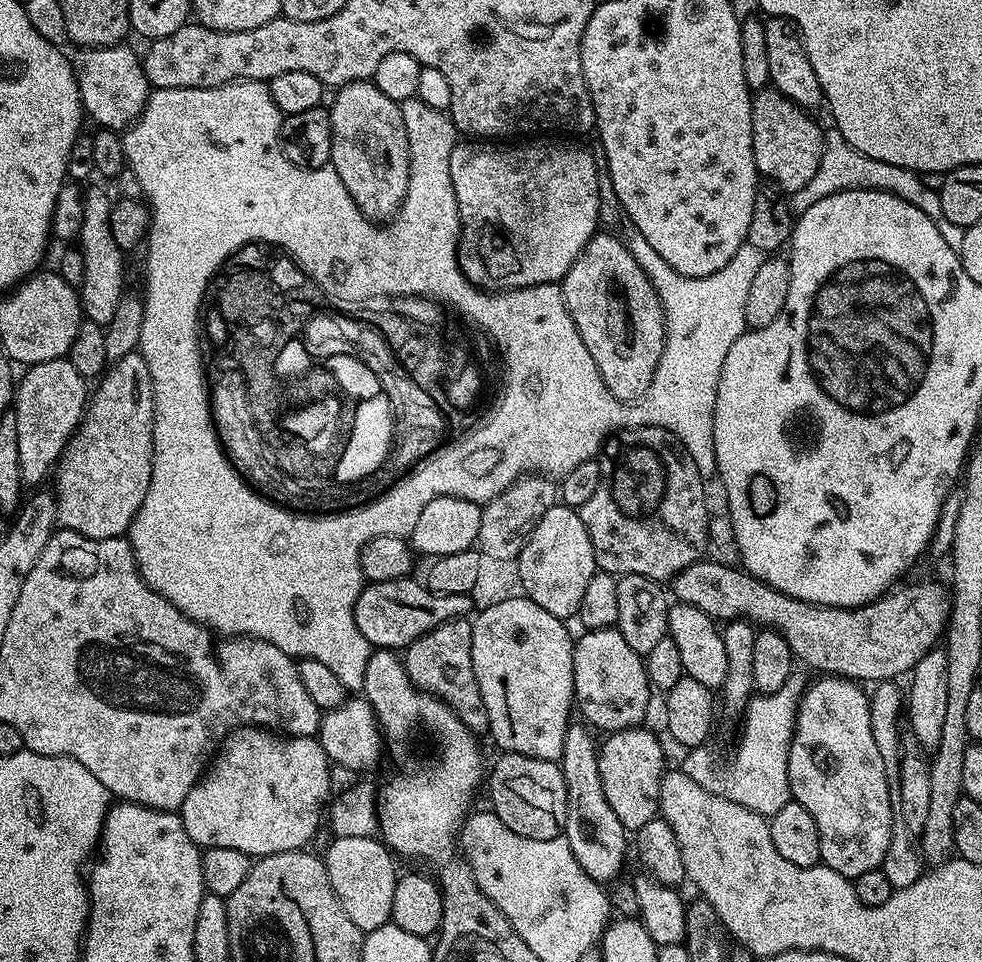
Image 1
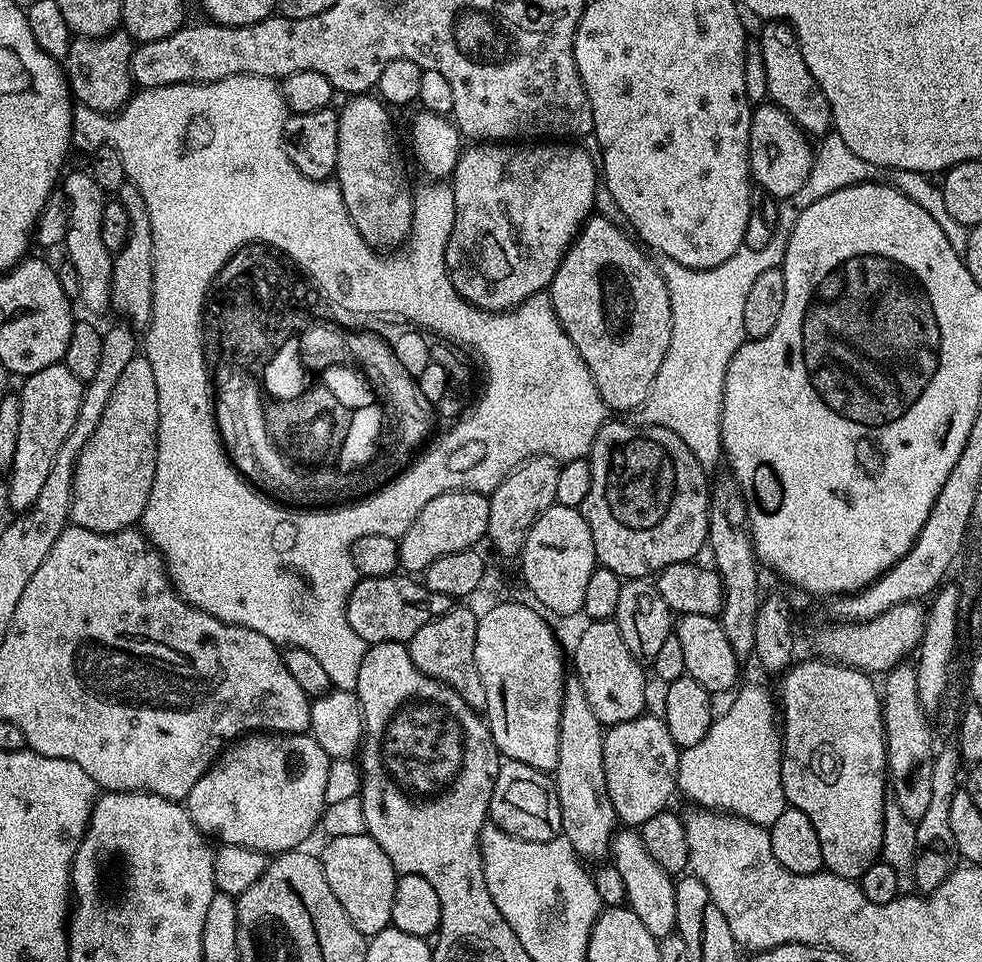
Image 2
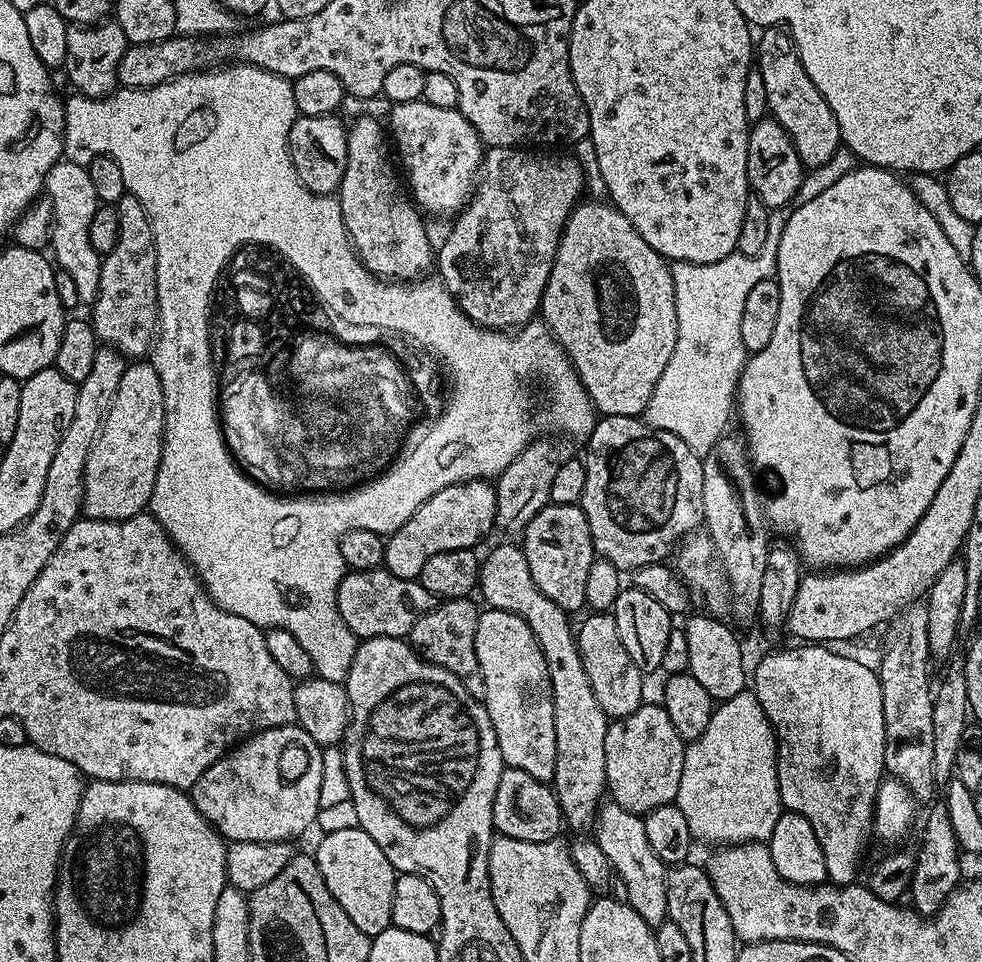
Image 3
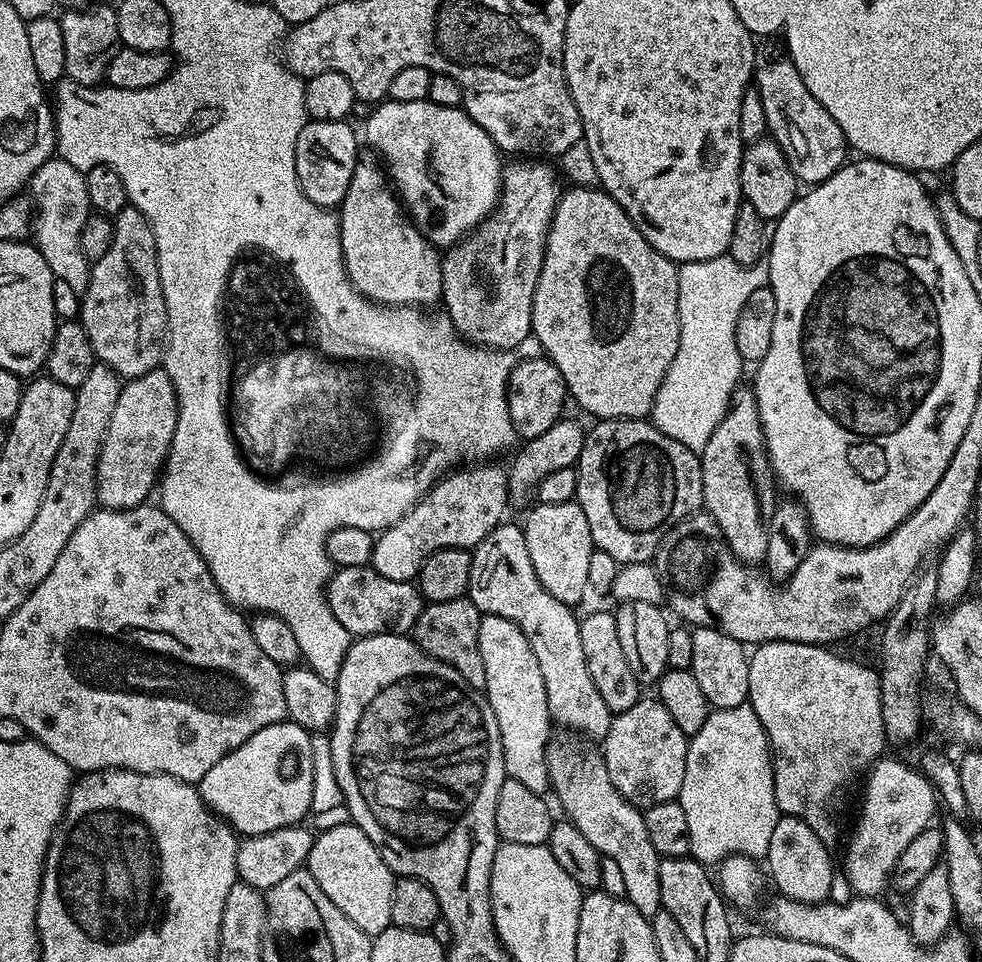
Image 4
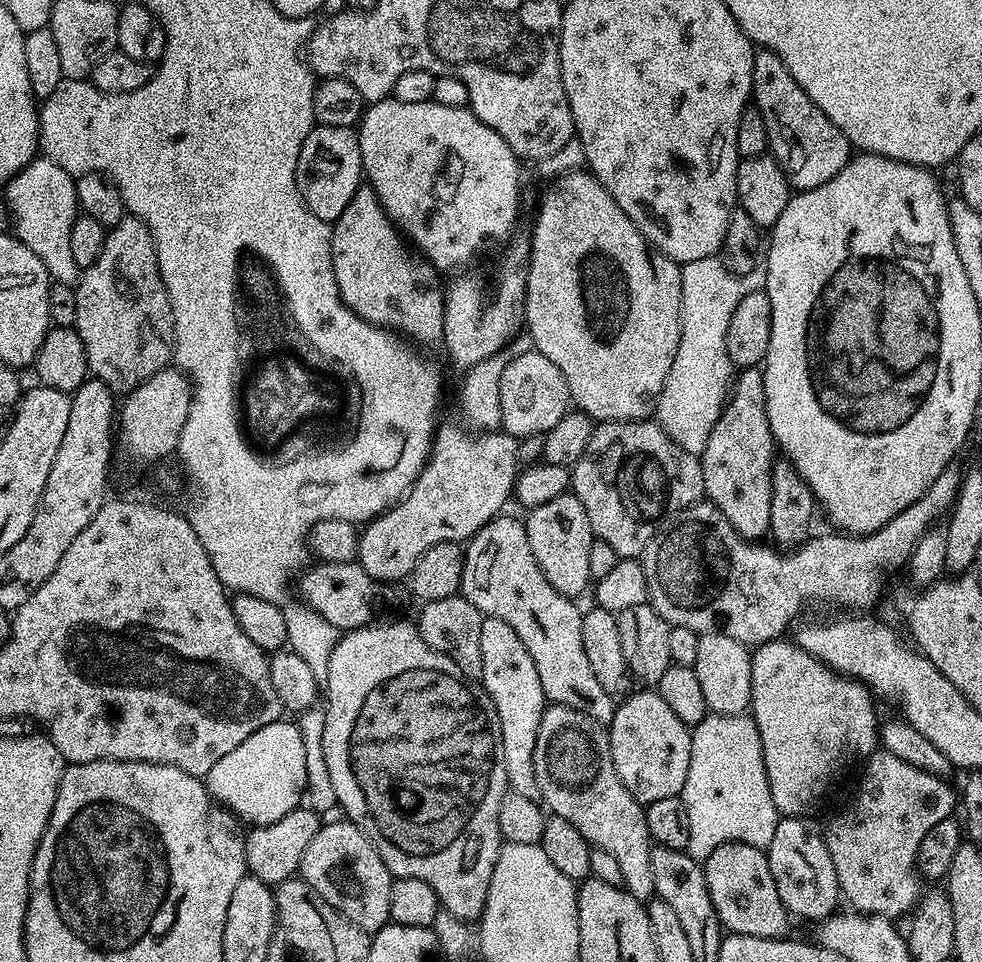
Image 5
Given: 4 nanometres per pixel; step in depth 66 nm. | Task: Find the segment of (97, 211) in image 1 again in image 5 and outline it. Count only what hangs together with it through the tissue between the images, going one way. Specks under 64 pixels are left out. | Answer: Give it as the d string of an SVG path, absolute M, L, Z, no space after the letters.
M37 158L13 176L3 189L3 203L8 206L10 228L17 240L21 240L46 266L49 277L58 284L75 285L80 280L81 269L74 262L70 251L70 230L80 212L75 179L60 164L47 158Z

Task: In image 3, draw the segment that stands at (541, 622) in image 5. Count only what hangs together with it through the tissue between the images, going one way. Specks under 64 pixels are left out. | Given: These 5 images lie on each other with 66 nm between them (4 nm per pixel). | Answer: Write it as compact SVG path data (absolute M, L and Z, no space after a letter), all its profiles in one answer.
M519 543L500 544L483 557L480 566L479 595L484 595L488 608L506 610L510 614L518 614L530 626L534 638L538 638L538 646L542 646L542 654L546 658L546 666L550 674L550 686L554 698L554 734L556 735L556 778L554 791L560 804L560 815L576 834L583 833L583 828L591 829L596 823L596 813L600 811L606 796L606 730L610 718L598 706L598 698L594 698L594 690L590 690L590 678L586 678L586 670L582 666L580 651L576 645L574 624L571 624L569 613L563 612L538 586L534 586L534 578L530 578L530 566L526 566L526 554Z

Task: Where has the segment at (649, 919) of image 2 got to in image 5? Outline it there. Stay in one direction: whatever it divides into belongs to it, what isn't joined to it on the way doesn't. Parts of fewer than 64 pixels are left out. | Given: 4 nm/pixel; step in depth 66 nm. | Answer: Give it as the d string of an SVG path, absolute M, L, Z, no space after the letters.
M549 703L542 714L542 722L538 724L538 742L534 746L534 772L538 777L538 790L543 807L549 813L561 815L566 821L573 823L593 849L601 848L606 855L612 856L617 870L620 871L622 887L630 895L642 902L653 899L656 891L654 873L650 871L650 854L654 841L646 826L645 805L639 804L630 794L630 790L622 786L622 778L618 778L618 770L614 770L607 727L570 706Z

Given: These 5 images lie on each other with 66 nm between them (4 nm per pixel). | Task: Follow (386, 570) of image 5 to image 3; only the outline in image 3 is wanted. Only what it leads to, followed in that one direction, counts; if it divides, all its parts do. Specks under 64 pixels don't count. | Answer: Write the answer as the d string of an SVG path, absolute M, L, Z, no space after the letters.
M467 480L461 484L455 484L454 486L446 486L446 490L438 490L438 494L434 494L434 498L430 498L425 504L418 509L412 517L410 517L405 524L396 532L391 533L387 537L384 545L384 562L383 567L387 568L389 572L394 573L398 578L406 578L407 580L417 579L422 570L422 566L426 566L426 558L434 558L434 554L444 552L447 548L471 548L477 547L476 543L487 534L488 531L493 531L496 522L496 489L487 480Z

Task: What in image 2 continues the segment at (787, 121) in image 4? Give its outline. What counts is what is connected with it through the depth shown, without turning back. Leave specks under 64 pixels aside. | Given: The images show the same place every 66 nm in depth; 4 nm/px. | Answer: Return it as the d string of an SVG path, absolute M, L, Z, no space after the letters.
M770 20L763 25L758 43L762 50L762 62L766 65L766 90L768 100L777 104L796 125L809 137L823 138L832 128L832 111L826 94L822 94L822 86L810 74L810 66L806 66L806 58L802 58L800 40L791 24L783 20Z

